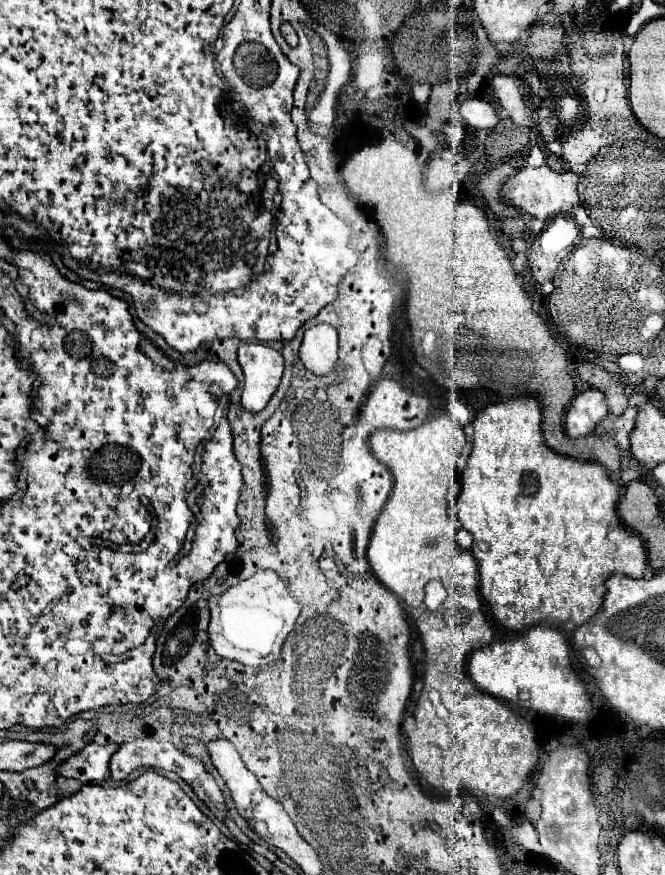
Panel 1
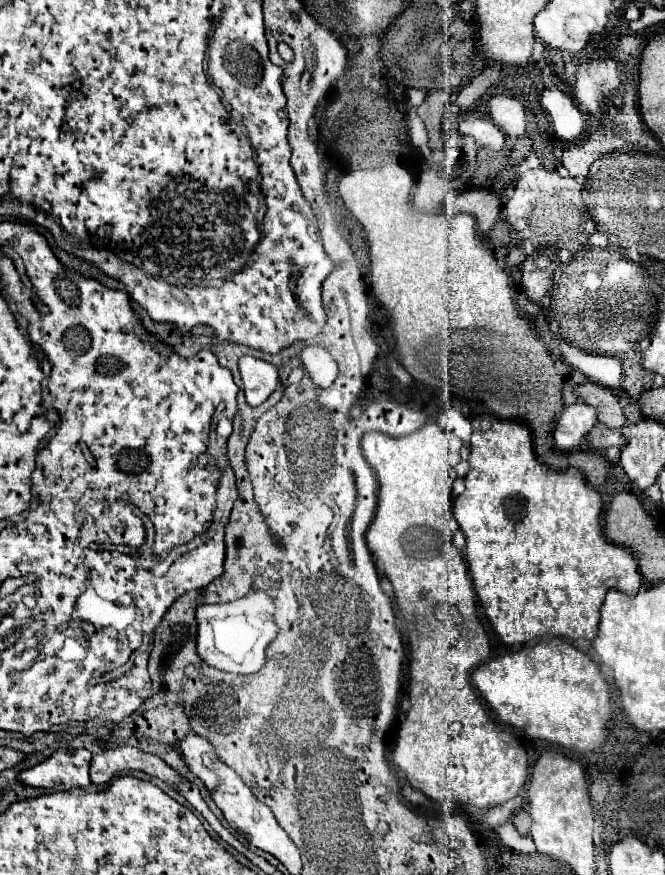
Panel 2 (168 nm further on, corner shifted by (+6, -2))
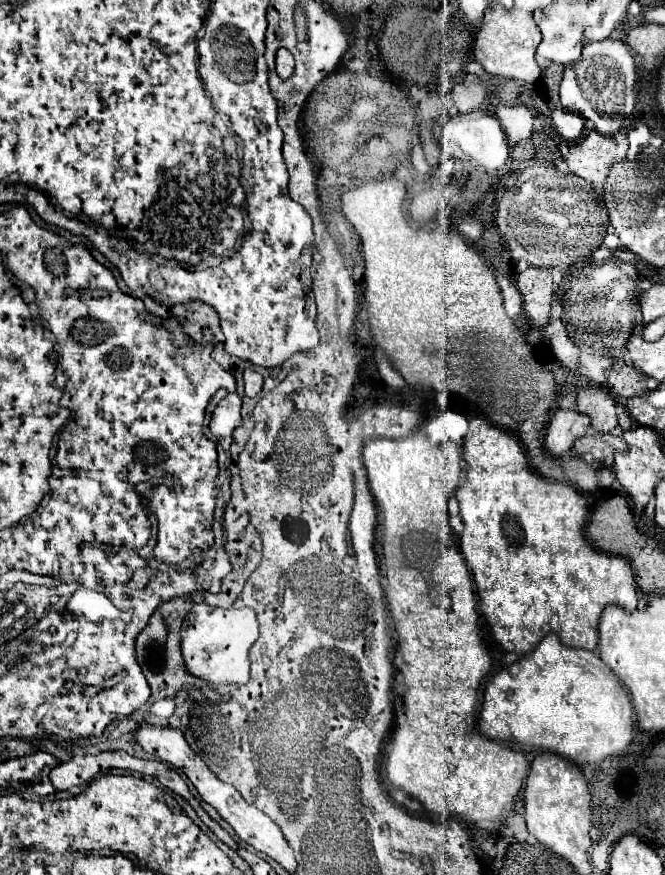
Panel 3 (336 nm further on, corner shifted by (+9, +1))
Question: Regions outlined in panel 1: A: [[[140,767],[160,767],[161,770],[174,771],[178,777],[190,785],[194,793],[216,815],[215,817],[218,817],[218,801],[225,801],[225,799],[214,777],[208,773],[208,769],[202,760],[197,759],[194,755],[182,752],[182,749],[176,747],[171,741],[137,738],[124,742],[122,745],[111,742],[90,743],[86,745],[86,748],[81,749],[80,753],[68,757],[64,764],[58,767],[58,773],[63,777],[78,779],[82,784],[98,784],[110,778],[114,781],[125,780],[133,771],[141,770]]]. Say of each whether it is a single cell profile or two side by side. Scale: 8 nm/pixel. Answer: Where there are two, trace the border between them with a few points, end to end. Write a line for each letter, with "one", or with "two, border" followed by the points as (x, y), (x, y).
A: two, border (120, 745), (109, 760), (108, 767), (111, 777)

